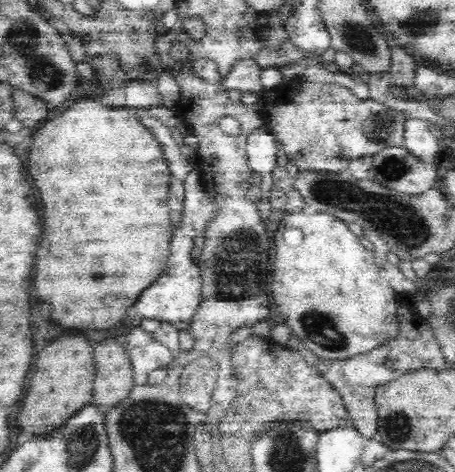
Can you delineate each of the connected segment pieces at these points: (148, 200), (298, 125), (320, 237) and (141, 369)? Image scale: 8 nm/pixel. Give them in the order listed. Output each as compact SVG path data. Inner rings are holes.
M80 99L60 116L50 118L34 132L28 170L44 206L44 232L34 262L34 286L40 300L52 306L52 318L68 328L82 330L118 326L128 306L137 304L144 290L166 269L172 241L168 216L170 170L160 143L140 121L138 113L124 107Z
M245 58L234 62L230 72L221 80L223 88L240 92L258 92L264 96L263 122L272 126L271 132L280 138L281 150L307 172L341 173L353 160L371 157L388 147L402 146L404 113L388 108L370 97L360 99L338 83L304 82L284 84L278 90L266 92L261 75L265 73L257 62Z
M302 208L288 213L281 219L281 227L293 226L302 230L302 242L289 246L286 240L273 234L274 259L271 262L271 291L273 307L284 318L282 322L302 344L322 358L348 358L365 355L394 340L398 334L399 295L381 276L381 268L373 258L373 252L360 244L359 238L348 229L347 224L328 213Z
M140 324L133 325L125 336L123 348L133 368L134 385L147 385L149 374L153 370L165 368L173 357L170 349L160 340L153 338Z

